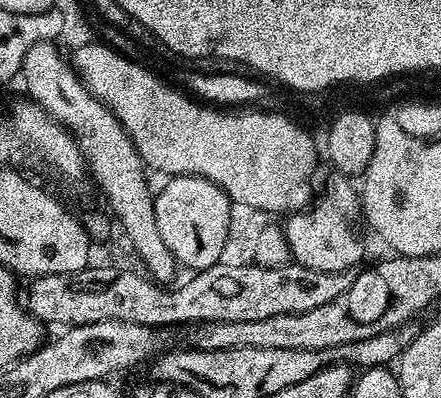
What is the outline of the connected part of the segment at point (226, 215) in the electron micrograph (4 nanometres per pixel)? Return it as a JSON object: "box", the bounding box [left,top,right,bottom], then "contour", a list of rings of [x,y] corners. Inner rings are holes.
{"box":[154,175,232,272],"contour":[[[173,175],[167,182],[154,195],[158,233],[162,233],[166,249],[170,249],[181,268],[189,267],[189,272],[213,267],[225,258],[224,246],[232,227],[232,200],[219,184],[201,175]]]}

